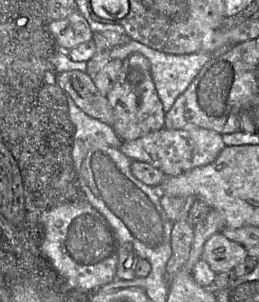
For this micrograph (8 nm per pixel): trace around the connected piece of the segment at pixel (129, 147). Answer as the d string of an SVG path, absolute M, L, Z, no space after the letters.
M163 127L141 138L123 141L120 150L132 161L147 162L166 176L178 176L196 167L212 163L226 146L222 135L214 130L201 127L184 127L183 129Z

